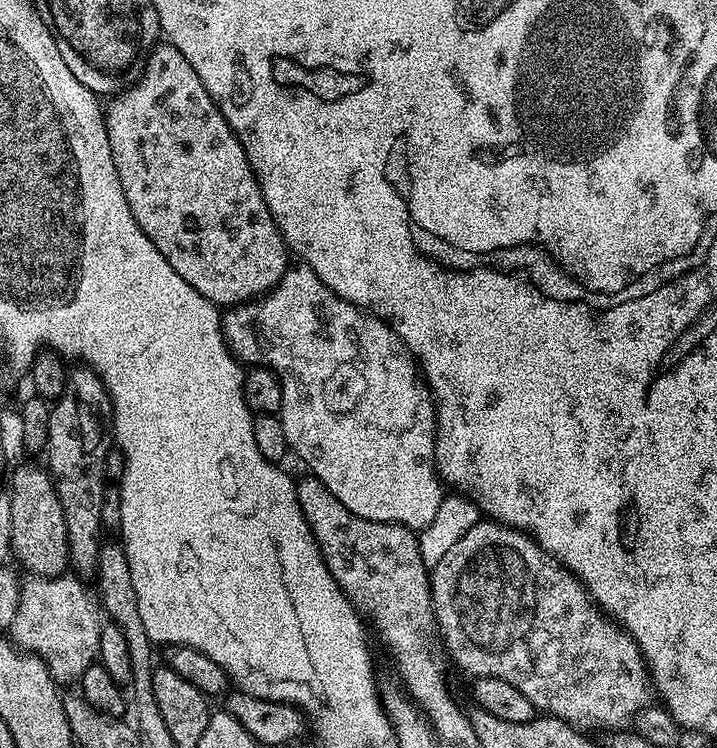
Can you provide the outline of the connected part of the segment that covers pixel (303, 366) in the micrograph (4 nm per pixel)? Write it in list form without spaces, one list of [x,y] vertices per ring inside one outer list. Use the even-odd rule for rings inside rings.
[[[296,262],[289,266],[282,274],[282,278],[278,283],[268,292],[265,292],[263,296],[259,298],[253,298],[243,304],[238,304],[229,307],[227,311],[223,313],[222,323],[224,326],[224,340],[228,343],[228,351],[240,361],[244,366],[259,366],[261,368],[268,368],[274,375],[280,380],[282,386],[282,406],[278,413],[278,417],[282,424],[282,430],[285,431],[286,442],[289,449],[301,460],[302,463],[308,467],[307,471],[311,475],[316,476],[324,483],[326,490],[330,490],[330,494],[334,494],[334,498],[338,498],[338,502],[342,502],[342,506],[346,506],[346,510],[350,510],[350,514],[358,514],[358,518],[366,518],[367,520],[373,520],[374,522],[390,522],[391,524],[401,524],[407,528],[413,530],[419,530],[427,526],[430,522],[434,522],[434,514],[438,514],[438,506],[442,506],[446,495],[445,485],[442,483],[441,474],[437,471],[436,460],[436,444],[437,444],[437,425],[436,425],[436,401],[432,399],[432,391],[425,383],[424,377],[421,375],[419,367],[415,360],[412,359],[407,348],[405,348],[403,342],[392,332],[392,328],[385,320],[380,320],[370,312],[365,312],[363,308],[354,306],[350,302],[346,302],[338,294],[334,294],[330,290],[330,286],[326,286],[326,282],[322,282],[322,278],[318,278],[318,274],[314,274],[314,270],[310,270],[310,266],[303,262]]]

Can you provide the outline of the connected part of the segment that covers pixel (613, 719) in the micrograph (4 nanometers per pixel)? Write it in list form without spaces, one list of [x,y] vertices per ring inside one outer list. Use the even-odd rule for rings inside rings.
[[[481,518],[431,569],[430,579],[432,582],[432,610],[436,617],[436,628],[444,635],[444,644],[452,655],[452,660],[460,668],[472,672],[473,677],[489,676],[490,678],[502,678],[502,682],[510,682],[510,686],[522,690],[526,698],[541,713],[556,716],[559,720],[567,720],[569,724],[578,726],[586,722],[603,730],[624,730],[635,721],[636,715],[642,709],[649,707],[648,692],[650,696],[650,673],[644,656],[640,653],[639,646],[634,638],[624,628],[621,628],[607,612],[596,605],[591,594],[584,588],[584,583],[573,574],[564,564],[559,564],[555,558],[542,546],[537,544],[527,532],[521,532],[519,528],[512,528],[508,524],[502,524],[499,520]]]

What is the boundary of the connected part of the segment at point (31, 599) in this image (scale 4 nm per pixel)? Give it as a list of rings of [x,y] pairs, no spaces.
[[[76,574],[55,576],[49,580],[28,578],[23,581],[18,602],[18,614],[14,614],[14,622],[10,629],[10,639],[17,648],[31,652],[50,670],[57,685],[72,686],[79,681],[80,675],[98,660],[98,642],[100,641],[100,625],[102,612],[98,607],[95,595],[88,593],[88,588]]]

